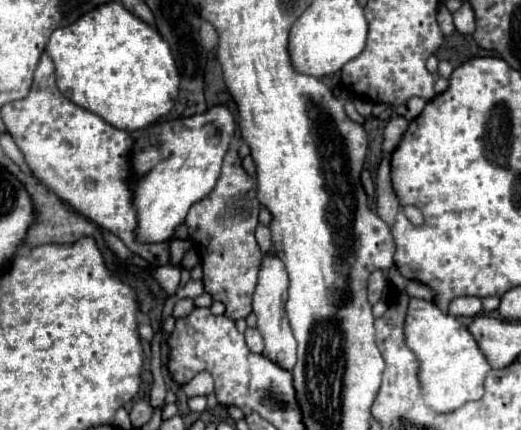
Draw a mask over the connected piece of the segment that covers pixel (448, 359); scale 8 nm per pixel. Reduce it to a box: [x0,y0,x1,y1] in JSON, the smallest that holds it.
[405,297,491,413]

